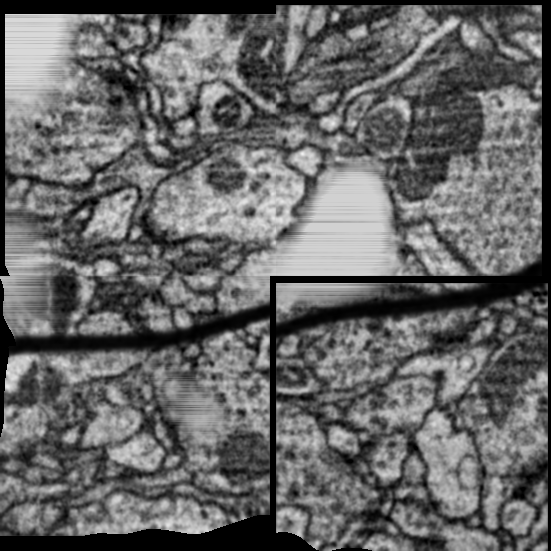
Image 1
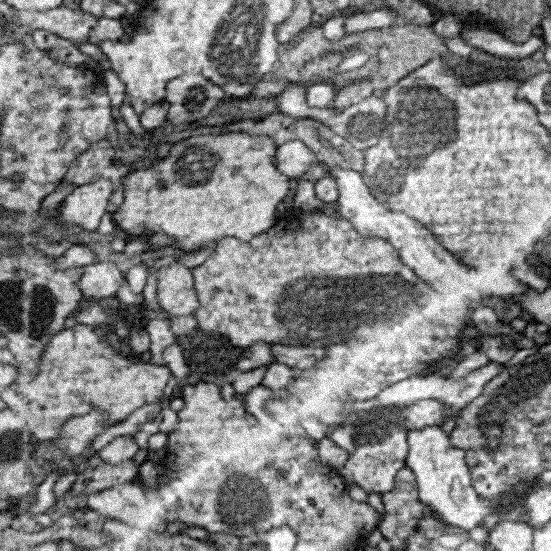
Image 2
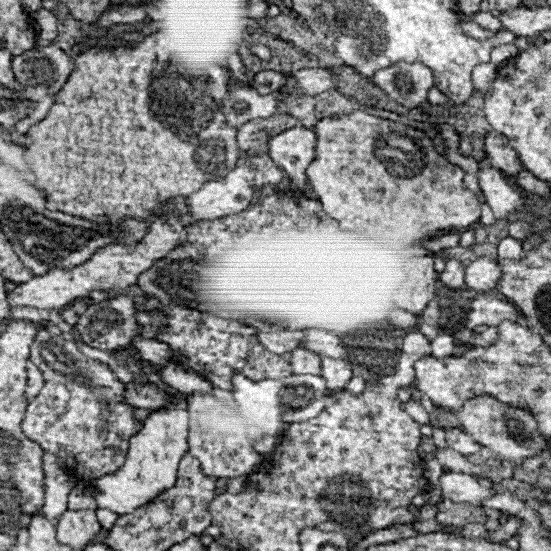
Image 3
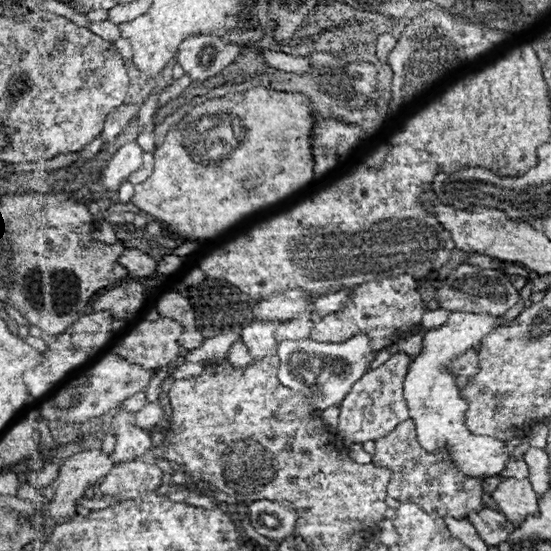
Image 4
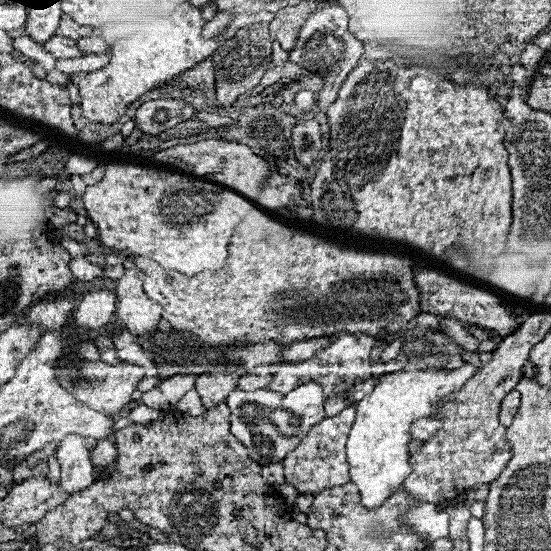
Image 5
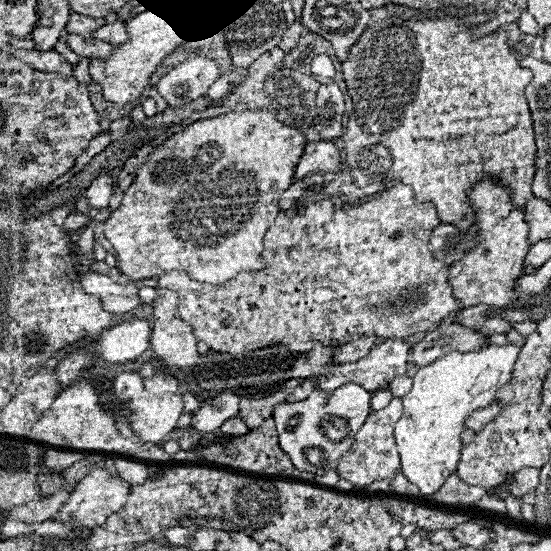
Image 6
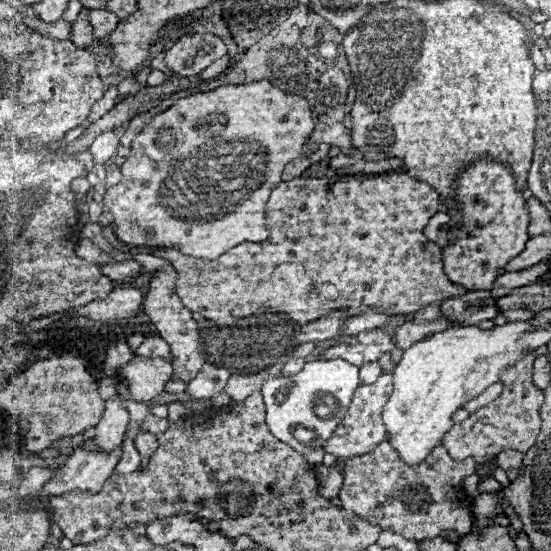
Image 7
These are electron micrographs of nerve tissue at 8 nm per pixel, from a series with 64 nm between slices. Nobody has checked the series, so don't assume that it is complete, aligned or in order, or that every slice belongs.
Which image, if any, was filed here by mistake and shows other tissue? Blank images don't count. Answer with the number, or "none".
none

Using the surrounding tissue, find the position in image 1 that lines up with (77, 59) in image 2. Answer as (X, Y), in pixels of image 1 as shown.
(109, 61)

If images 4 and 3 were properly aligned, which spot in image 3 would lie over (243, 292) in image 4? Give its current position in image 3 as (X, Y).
(347, 331)

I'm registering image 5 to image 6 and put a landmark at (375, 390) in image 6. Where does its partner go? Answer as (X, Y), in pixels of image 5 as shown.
(333, 390)

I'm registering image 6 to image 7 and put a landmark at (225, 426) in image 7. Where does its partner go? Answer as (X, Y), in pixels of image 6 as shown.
(239, 457)

